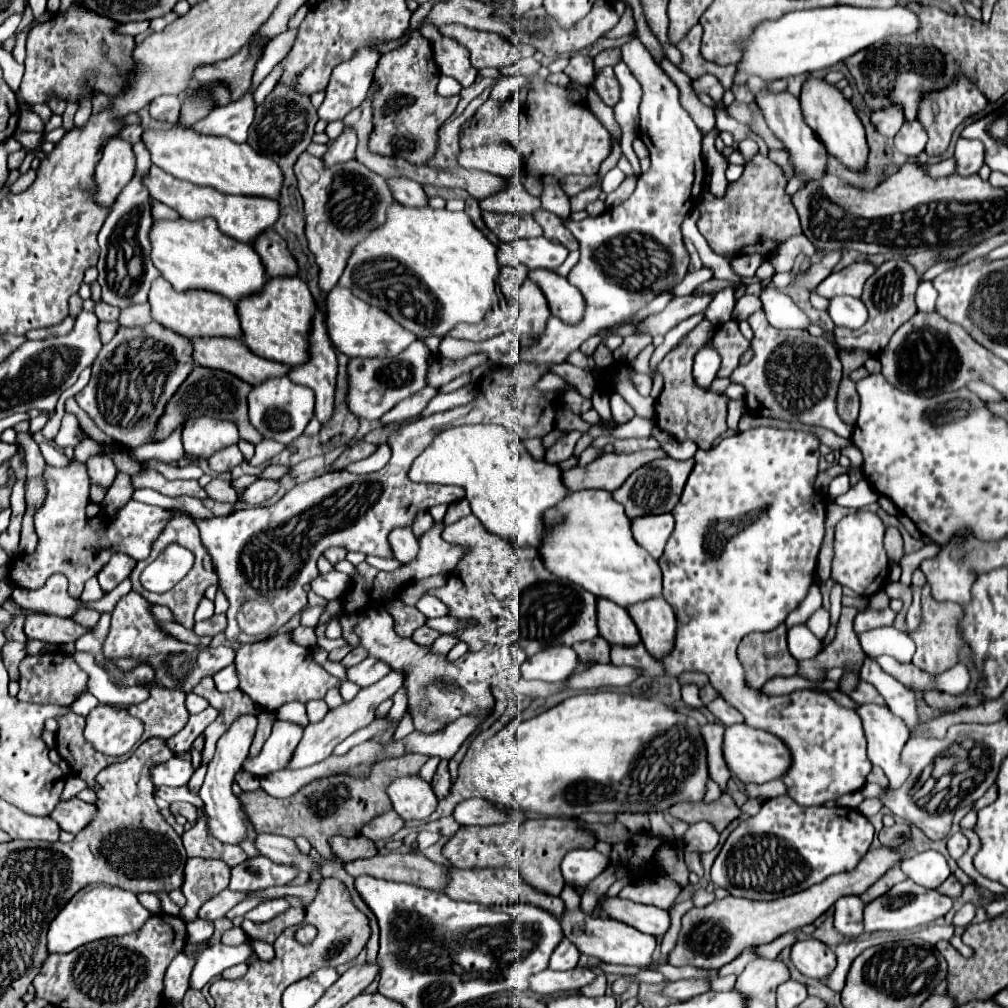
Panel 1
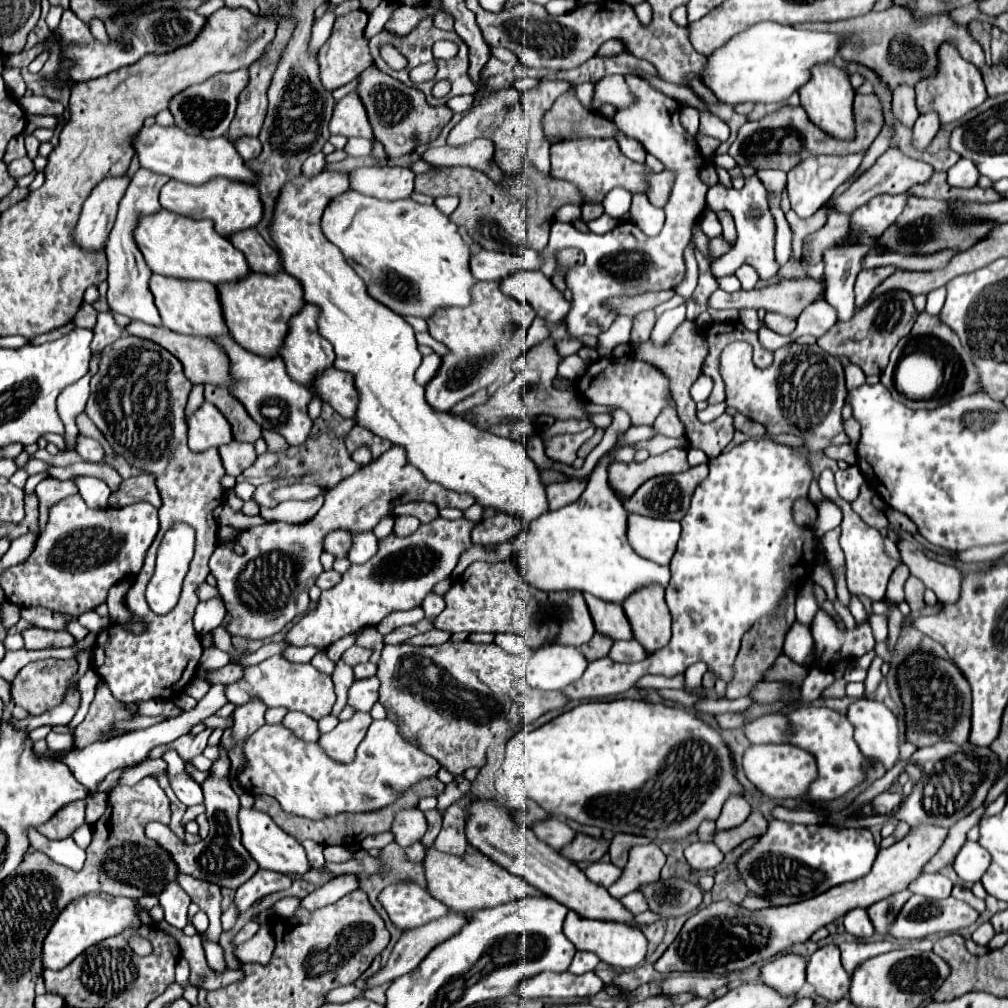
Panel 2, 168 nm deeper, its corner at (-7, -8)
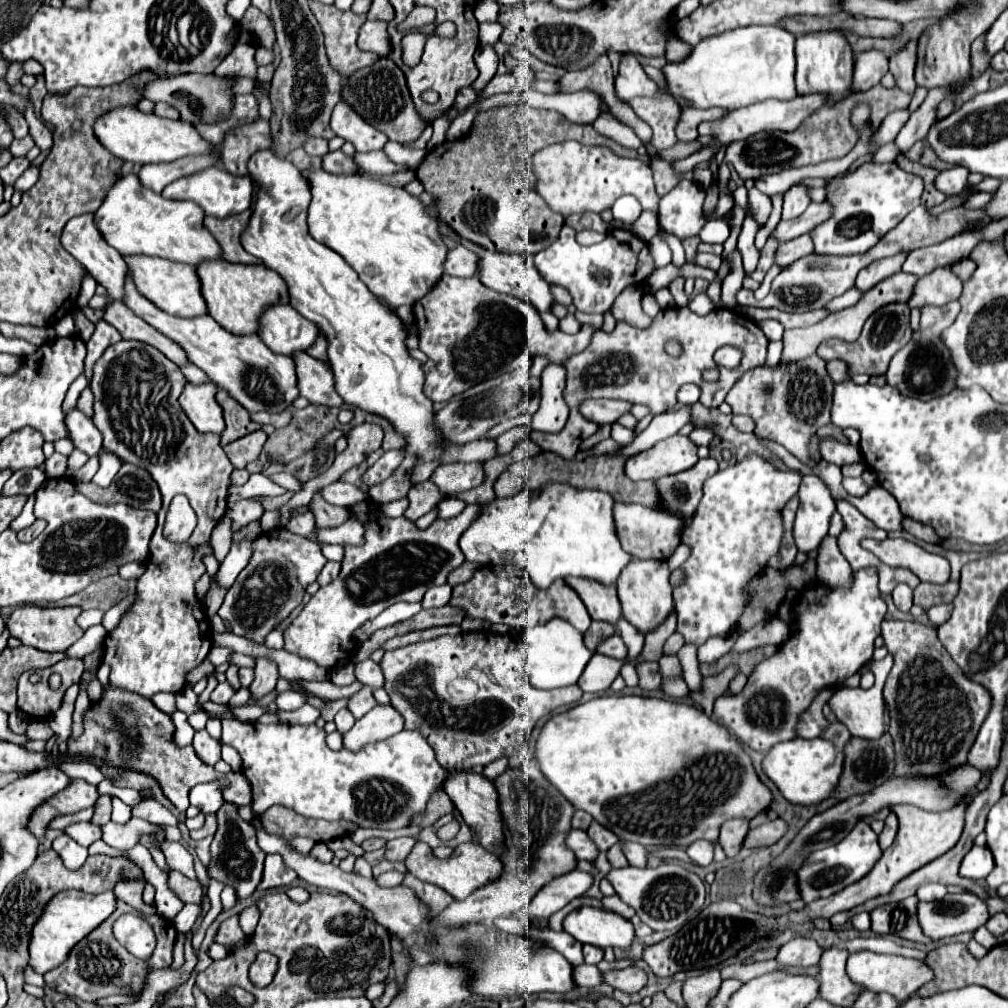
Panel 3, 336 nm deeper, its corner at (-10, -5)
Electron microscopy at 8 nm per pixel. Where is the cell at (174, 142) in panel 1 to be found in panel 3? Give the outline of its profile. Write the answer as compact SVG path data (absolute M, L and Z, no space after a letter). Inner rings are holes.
M117 107L107 115L99 117L99 121L95 123L95 135L103 143L103 147L109 149L115 157L139 165L173 163L189 155L219 155L219 149L211 141L203 139L191 123L147 115L135 107Z

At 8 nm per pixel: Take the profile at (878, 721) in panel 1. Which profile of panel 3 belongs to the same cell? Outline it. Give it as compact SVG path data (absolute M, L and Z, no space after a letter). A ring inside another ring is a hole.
M889 653L885 659L881 661L871 661L871 669L873 669L873 675L875 675L875 685L871 689L849 689L849 687L839 687L833 697L829 699L829 705L831 709L835 711L837 719L841 723L847 725L847 729L851 731L853 737L861 737L861 739L879 739L885 731L887 731L887 725L885 725L885 699L883 699L883 685L885 685L885 679L887 679L887 673L893 665L893 655Z

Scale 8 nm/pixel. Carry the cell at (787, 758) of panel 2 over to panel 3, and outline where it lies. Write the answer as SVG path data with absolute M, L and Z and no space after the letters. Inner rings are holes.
M797 737L773 745L771 751L765 755L761 767L763 773L777 785L777 789L789 803L813 805L827 799L831 787L835 787L835 779L839 779L839 771L843 769L843 753L835 751L833 743L827 743L825 739Z

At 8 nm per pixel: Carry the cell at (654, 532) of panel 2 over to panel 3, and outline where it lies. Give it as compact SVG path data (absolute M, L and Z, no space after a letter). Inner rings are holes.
M617 503L615 505L615 523L617 523L617 535L623 543L623 549L631 555L635 555L637 559L655 559L655 561L665 561L667 557L671 557L675 553L675 549L679 547L679 529L683 525L683 521L679 517L643 507L643 505L635 505L635 503Z

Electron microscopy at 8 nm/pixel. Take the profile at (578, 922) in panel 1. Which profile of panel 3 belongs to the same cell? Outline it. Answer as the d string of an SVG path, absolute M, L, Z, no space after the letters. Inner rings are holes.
M581 907L569 913L563 921L563 929L579 943L589 943L599 949L619 947L627 951L635 939L635 927L629 919L595 907Z

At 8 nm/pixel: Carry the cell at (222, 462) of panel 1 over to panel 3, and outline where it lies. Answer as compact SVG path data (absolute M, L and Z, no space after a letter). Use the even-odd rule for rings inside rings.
M255 431L243 439L237 439L229 445L225 445L223 449L235 469L245 469L247 463L251 463L259 457L259 451L263 449L265 441L267 441L267 435L263 431Z

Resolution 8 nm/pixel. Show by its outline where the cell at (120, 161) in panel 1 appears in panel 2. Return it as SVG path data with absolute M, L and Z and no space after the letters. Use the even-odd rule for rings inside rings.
M128 176L102 180L82 206L74 228L74 244L86 252L104 252L108 234L114 226L118 202L128 188Z

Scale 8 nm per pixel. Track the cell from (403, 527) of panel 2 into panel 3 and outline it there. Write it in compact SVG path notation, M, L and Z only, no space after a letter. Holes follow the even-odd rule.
M425 481L425 483L413 485L409 489L407 499L409 499L409 507L405 511L405 517L415 523L419 517L423 517L425 513L429 513L441 501L441 495L439 495L439 491L437 491L435 485L431 485L429 481Z

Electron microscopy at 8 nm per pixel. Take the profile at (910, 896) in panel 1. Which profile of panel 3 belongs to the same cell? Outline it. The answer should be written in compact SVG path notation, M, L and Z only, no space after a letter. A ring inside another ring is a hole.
M947 893L943 897L943 909L941 901L919 901L917 919L921 931L929 939L943 939L957 933L979 929L987 923L989 913L987 905L971 893Z

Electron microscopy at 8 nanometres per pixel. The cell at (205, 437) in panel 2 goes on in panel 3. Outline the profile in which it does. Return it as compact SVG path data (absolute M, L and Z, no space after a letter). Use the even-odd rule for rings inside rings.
M187 383L179 403L195 429L199 433L215 433L221 435L225 431L225 421L223 421L223 409L215 401L215 391L217 385L205 383L205 385L191 385Z

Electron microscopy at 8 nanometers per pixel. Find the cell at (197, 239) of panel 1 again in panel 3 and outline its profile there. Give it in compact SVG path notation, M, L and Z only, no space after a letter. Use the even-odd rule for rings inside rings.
M121 175L119 181L111 187L107 193L103 205L95 211L95 223L99 231L103 233L105 241L113 245L121 255L149 255L149 257L161 257L177 263L185 263L191 267L197 267L203 261L213 261L213 259L223 259L223 249L219 241L205 229L203 225L203 209L191 201L171 201L163 199L161 195L147 191L137 175Z

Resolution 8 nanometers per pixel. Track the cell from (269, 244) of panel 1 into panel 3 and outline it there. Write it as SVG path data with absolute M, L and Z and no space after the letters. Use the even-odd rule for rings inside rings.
M243 211L243 215L233 215L231 219L211 219L205 217L205 227L219 239L219 245L223 247L223 255L231 263L243 263L243 265L259 265L263 261L255 259L251 253L247 253L241 245L241 235L249 225L251 211Z

